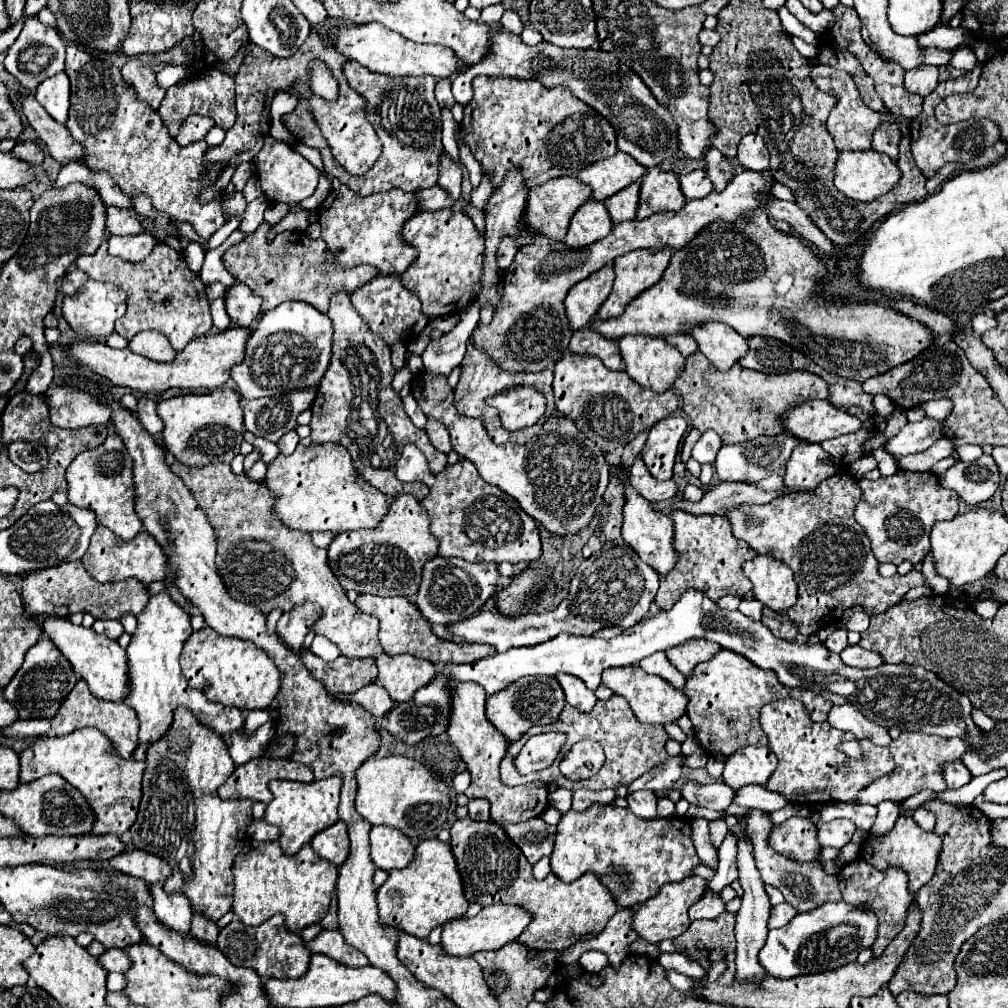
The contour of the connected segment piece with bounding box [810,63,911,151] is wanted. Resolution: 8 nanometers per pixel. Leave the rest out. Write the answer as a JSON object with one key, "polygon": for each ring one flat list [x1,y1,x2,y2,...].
{"polygon":[[816,63,812,65,812,81,814,85,824,91,824,93,830,93,834,95,838,101,834,105,834,109,830,111,830,117,826,121,826,127,828,127,828,133,832,135,834,143,836,143,836,149,838,151,868,151,870,145,872,145,872,133,878,129,880,123,889,118,889,120,895,120,901,130,903,136,910,134,909,124,910,120,903,116,896,116,890,112,878,113,878,111,870,111,870,107,866,107,862,103,862,97,858,95,858,89,856,89,856,83,852,81,852,77,846,73,846,71,840,71,840,69,834,69,830,65,822,65,822,63]]}

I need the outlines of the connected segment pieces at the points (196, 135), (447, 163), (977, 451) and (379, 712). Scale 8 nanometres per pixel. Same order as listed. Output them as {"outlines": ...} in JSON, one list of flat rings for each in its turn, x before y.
{"outlines":[[[190,115,184,119,178,135,176,135,176,143,178,145,190,145,194,141,200,141,206,137,206,133,214,127,214,121,210,117,204,115]],[[444,153,440,159,440,175,438,175,438,185,454,199,460,199,460,183,462,183,462,173,460,167]],[[977,445,956,447,956,451,958,452,961,461,968,462,978,459,983,454,982,448]],[[372,683,372,685,360,689,356,693,350,693,350,695,336,693,334,699,338,699,338,701,350,701,350,703,356,701,356,703,360,703,360,707,368,709,370,715,374,715,376,719,382,719,392,709,392,705,394,705,394,701,388,697,386,689,380,687,378,683]]]}

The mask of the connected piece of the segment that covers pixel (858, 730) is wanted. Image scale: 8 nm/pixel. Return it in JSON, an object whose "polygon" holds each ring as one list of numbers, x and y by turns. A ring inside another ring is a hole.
{"polygon":[[834,705,828,713,828,723,840,731,850,731,856,735,856,739,870,739,874,745,888,747,890,735,884,727,868,721,860,711,856,711,854,705]]}

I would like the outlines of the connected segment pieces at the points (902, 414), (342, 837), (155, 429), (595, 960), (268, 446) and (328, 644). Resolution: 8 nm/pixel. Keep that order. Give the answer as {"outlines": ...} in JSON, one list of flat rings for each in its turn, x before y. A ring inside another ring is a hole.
{"outlines":[[[894,407,892,415,888,417,888,426,884,430,884,436,886,439,896,435,906,425,906,411,902,411,902,407]],[[336,821,330,829,324,829,318,835,314,835,310,845,318,857,322,857,334,865,342,865,348,857,348,851,350,851,346,823]],[[148,397,138,399,138,419,150,435,158,435,164,427,164,423,160,421,160,417,156,413,156,403]],[[588,951,580,957,580,965,584,971,598,971,600,967,604,967,608,963,606,955,604,953,598,953,598,951]],[[244,431,244,439,260,451,262,459,267,466,280,452,275,443,264,439,264,437,257,437,254,433,250,433,250,431]],[[316,635,310,650,324,661,332,662,341,655,340,650,330,640,321,635]]]}

